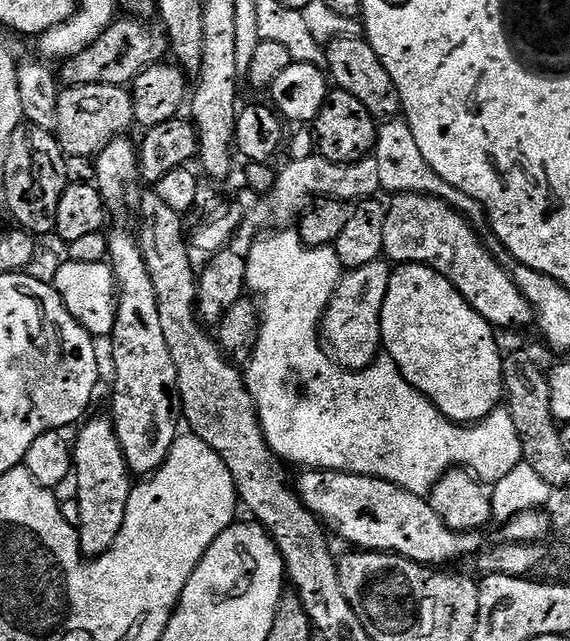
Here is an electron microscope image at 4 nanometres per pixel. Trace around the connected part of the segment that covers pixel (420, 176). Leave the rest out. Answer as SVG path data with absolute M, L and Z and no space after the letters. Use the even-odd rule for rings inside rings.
M388 118L379 125L376 137L376 151L374 159L378 162L378 175L382 177L381 189L388 194L399 194L402 192L421 192L427 196L437 196L439 200L445 200L453 208L457 208L463 216L468 218L468 223L477 230L489 227L487 215L479 202L462 194L446 178L442 178L422 158L422 150L418 150L418 142L414 142L414 130L410 130L407 120L403 118Z

